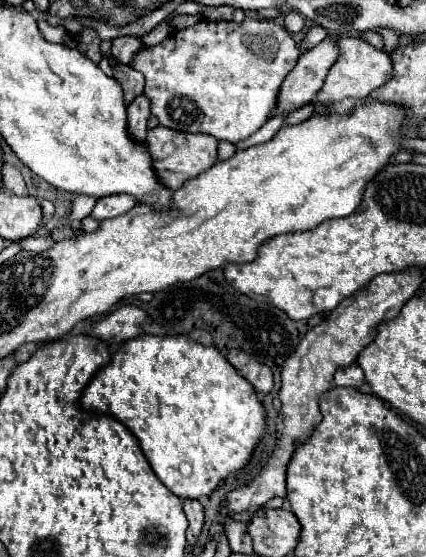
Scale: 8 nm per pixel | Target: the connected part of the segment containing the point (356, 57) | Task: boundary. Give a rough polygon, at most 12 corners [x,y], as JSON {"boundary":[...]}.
{"boundary":[[339,38],[339,58],[315,100],[331,114],[339,100],[369,96],[393,76],[391,56]]}

